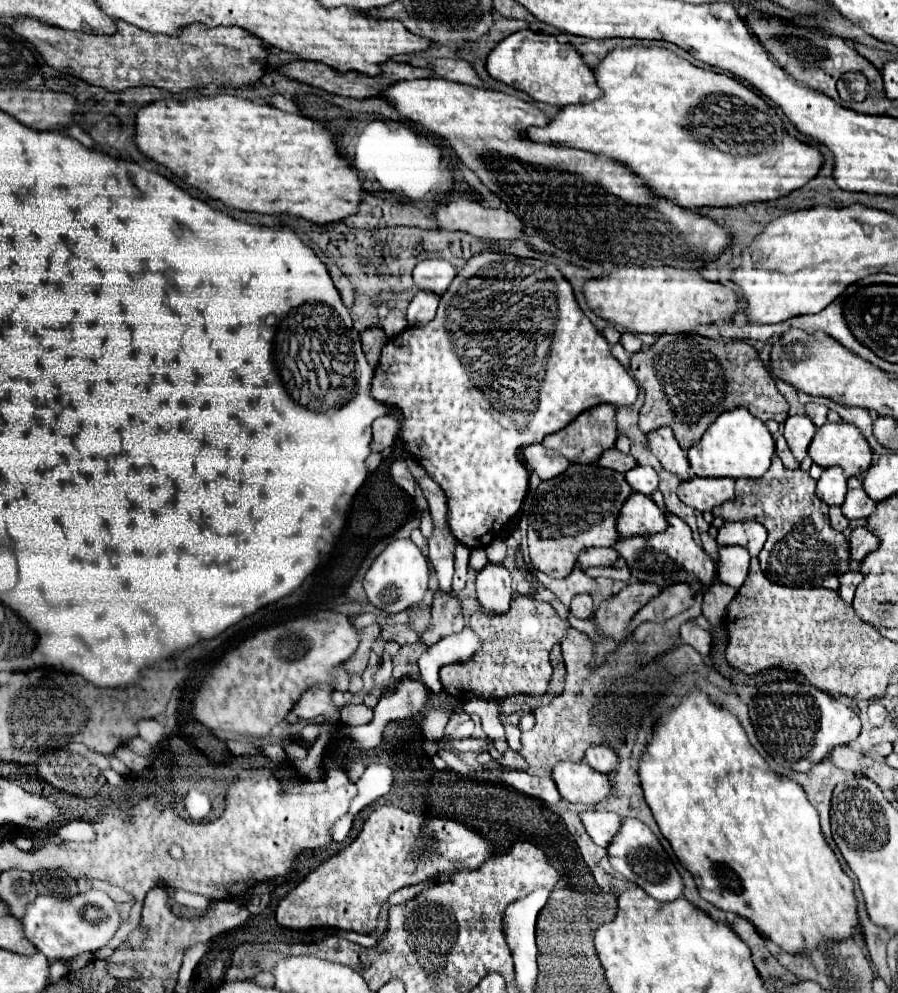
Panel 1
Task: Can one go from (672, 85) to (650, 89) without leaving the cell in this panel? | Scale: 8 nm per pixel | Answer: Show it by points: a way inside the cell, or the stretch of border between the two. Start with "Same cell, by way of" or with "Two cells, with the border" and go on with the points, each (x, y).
Same cell, by way of (672, 84), (658, 79)

